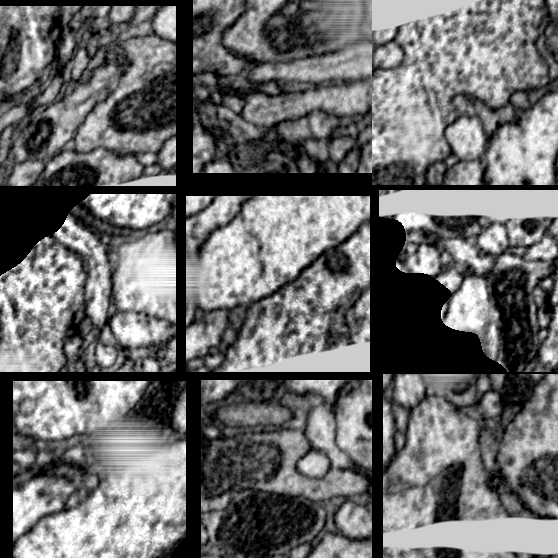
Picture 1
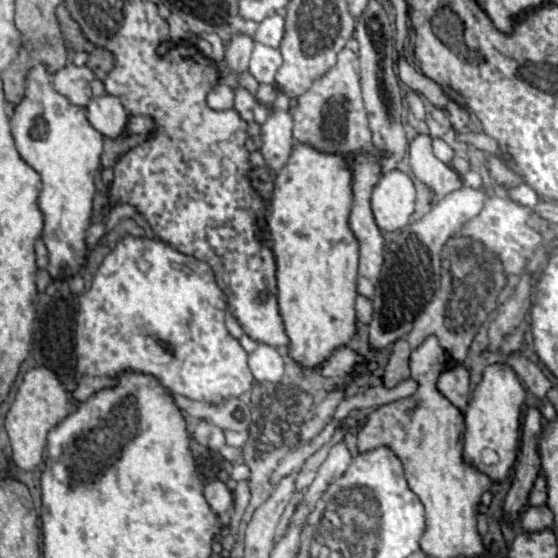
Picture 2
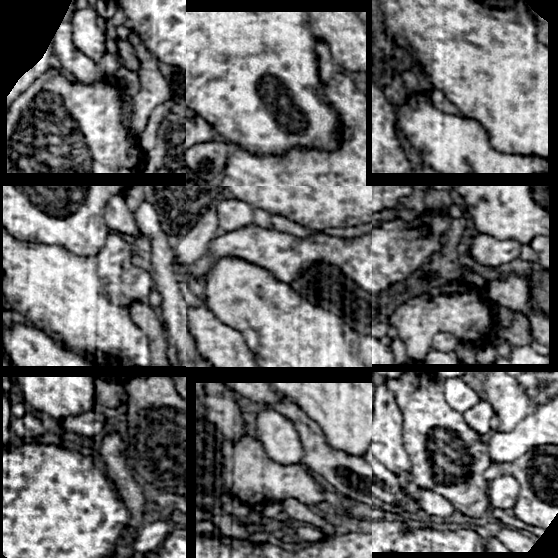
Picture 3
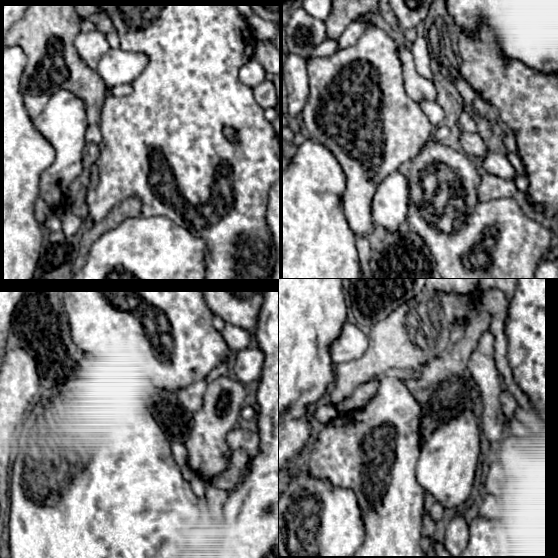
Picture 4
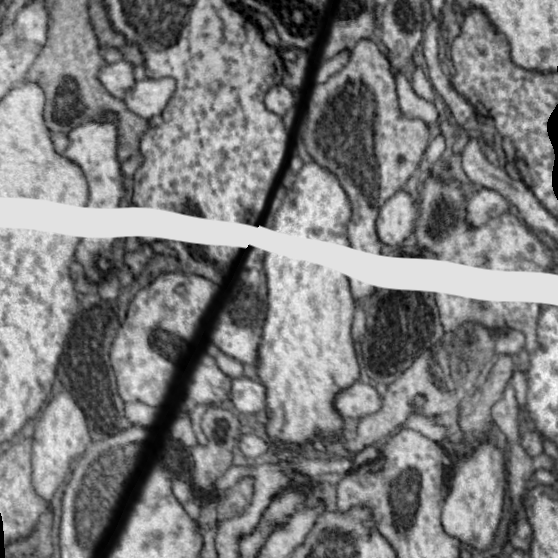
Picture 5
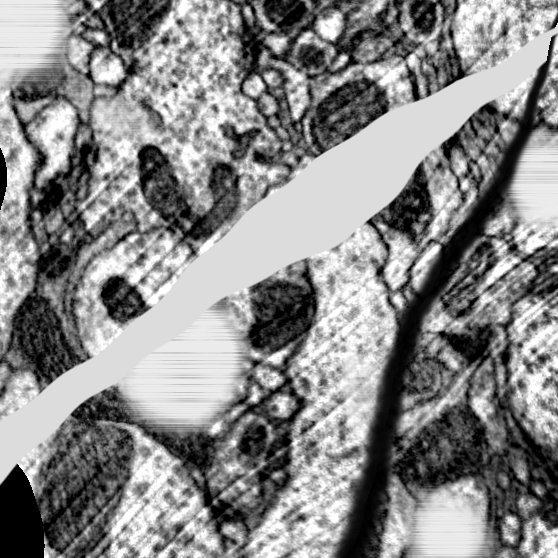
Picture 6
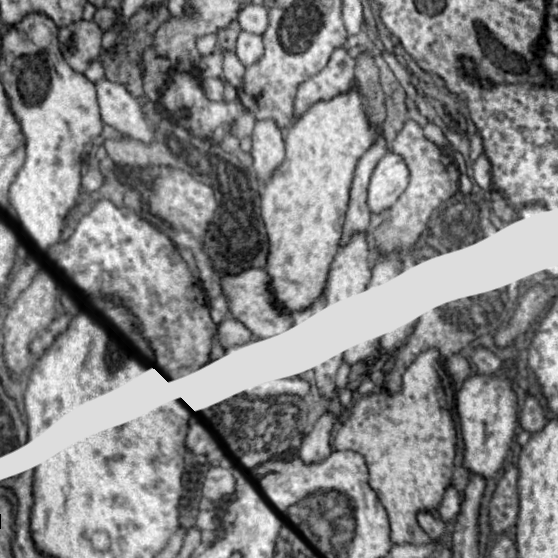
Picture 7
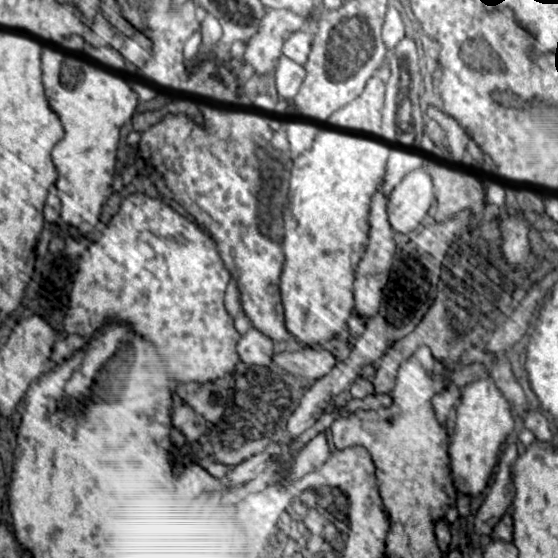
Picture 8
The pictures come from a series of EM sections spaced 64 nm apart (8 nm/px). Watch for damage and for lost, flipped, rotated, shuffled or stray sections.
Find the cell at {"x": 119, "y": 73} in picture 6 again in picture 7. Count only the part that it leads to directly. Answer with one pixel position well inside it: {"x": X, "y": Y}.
{"x": 119, "y": 108}

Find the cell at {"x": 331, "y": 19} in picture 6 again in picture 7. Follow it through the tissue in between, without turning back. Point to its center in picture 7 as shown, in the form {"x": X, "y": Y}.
{"x": 254, "y": 19}

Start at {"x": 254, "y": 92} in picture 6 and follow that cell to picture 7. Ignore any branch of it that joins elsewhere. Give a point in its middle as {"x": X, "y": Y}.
{"x": 214, "y": 88}

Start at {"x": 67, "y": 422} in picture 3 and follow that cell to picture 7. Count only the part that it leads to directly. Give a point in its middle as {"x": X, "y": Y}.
{"x": 488, "y": 364}

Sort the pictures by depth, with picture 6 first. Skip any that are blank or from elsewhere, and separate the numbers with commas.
6, 4, 5, 1, 2, 8, 3, 7

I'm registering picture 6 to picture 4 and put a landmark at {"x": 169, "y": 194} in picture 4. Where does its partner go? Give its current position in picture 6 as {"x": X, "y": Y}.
{"x": 169, "y": 203}

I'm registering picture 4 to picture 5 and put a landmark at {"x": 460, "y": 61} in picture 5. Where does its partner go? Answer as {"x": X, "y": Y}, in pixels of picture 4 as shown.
{"x": 462, "y": 47}

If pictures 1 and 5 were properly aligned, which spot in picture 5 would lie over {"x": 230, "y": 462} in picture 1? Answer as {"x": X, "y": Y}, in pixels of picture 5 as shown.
{"x": 472, "y": 333}

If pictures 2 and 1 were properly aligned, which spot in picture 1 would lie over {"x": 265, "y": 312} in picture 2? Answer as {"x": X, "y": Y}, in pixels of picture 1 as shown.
{"x": 350, "y": 251}

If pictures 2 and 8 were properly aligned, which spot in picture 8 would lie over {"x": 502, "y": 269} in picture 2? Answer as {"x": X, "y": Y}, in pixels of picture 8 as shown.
{"x": 504, "y": 292}

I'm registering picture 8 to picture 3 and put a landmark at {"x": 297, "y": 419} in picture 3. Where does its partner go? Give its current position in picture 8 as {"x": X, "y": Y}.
{"x": 389, "y": 189}

